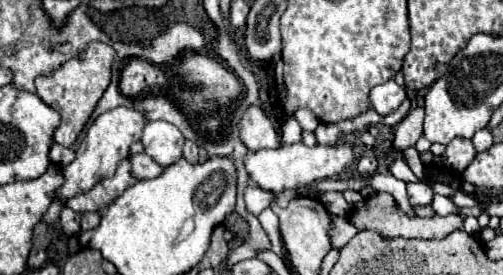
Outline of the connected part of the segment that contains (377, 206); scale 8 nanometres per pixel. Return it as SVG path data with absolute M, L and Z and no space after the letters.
M377 192L371 198L365 200L365 206L361 210L351 210L349 212L349 222L357 228L357 230L373 230L377 232L381 238L391 240L391 238L415 238L415 240L441 240L447 234L459 230L463 226L463 216L451 214L451 216L435 216L435 218L409 218L395 202L395 198L387 192Z

